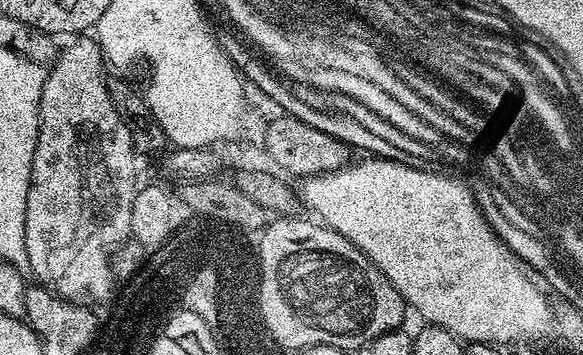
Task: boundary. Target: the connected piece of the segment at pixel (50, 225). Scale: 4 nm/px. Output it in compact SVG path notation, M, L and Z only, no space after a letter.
M77 37L72 41L66 42L69 44L67 44L66 47L62 46L60 48L57 58L53 60L45 77L43 93L41 94L41 104L39 105L39 125L41 128L39 129L39 137L37 138L37 144L35 145L35 157L33 158L33 164L31 165L31 181L29 182L29 192L27 193L27 213L25 214L25 244L27 245L27 257L29 258L29 271L31 272L31 275L34 275L34 277L37 278L34 280L36 280L40 286L48 287L54 295L59 295L62 299L69 300L70 303L94 305L93 303L99 302L100 299L107 298L109 295L109 290L112 289L113 283L115 284L115 276L111 266L113 252L116 251L122 243L126 242L130 236L132 236L132 207L135 205L135 197L139 188L139 182L137 182L137 162L139 162L139 156L137 152L133 150L133 142L131 141L131 133L129 132L128 125L126 125L119 117L119 113L115 109L115 105L107 93L107 74L105 75L105 63L107 67L107 59L103 54L102 44L98 42L96 38L94 38L95 40L85 38L89 37Z

